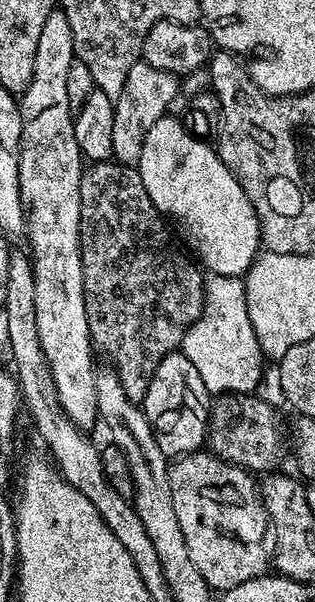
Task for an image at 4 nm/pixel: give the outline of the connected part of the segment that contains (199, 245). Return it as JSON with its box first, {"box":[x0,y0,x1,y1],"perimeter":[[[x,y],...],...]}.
{"box":[139,115,261,277],"perimeter":[[[162,115],[153,122],[151,131],[147,131],[139,162],[139,172],[147,195],[155,203],[162,215],[177,217],[189,245],[201,256],[200,264],[209,273],[218,273],[228,277],[241,277],[248,273],[259,256],[261,245],[261,224],[257,221],[255,211],[235,175],[221,161],[221,155],[212,144],[200,137],[193,137],[180,120],[169,115]]]}

